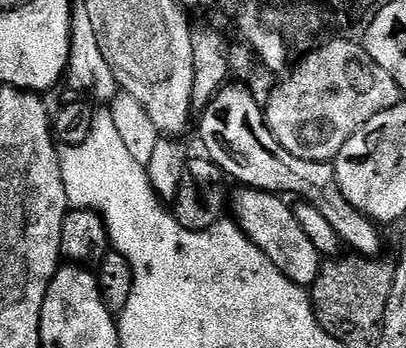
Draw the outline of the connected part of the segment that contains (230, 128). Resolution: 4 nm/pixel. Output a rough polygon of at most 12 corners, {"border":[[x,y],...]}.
{"border":[[245,84],[199,120],[207,159],[243,187],[314,206],[353,253],[383,253],[331,161],[281,146]]}

